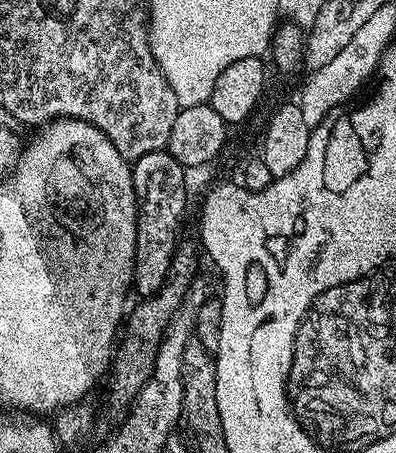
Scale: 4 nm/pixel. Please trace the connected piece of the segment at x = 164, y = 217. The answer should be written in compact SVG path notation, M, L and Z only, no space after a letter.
M168 150L156 151L155 153L143 153L143 157L132 160L133 169L133 192L137 198L137 244L135 245L135 265L133 266L133 287L138 291L138 296L148 297L154 295L159 288L164 285L165 278L169 275L169 270L173 264L173 256L177 253L179 246L179 238L177 234L181 231L181 222L185 219L185 175L187 169L179 161L175 161L175 157L170 155Z

